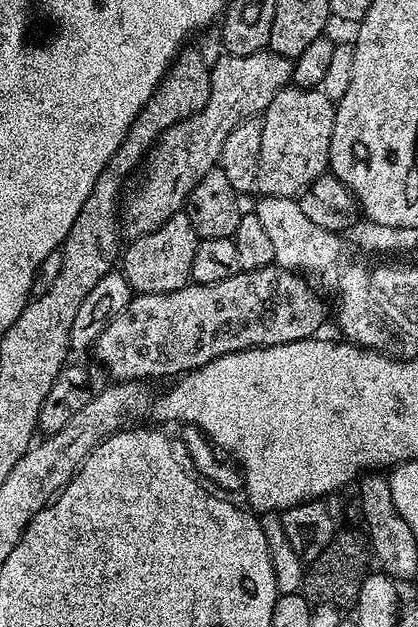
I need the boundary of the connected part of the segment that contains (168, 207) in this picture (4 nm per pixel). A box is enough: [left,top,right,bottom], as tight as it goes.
[119,51,293,239]

